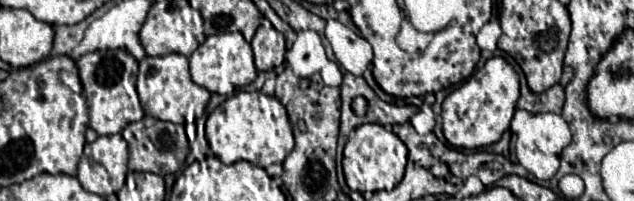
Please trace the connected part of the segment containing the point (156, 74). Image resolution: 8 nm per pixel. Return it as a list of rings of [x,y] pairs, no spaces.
[[[168,54],[168,56],[158,56],[158,58],[152,58],[152,56],[146,56],[142,62],[140,62],[140,72],[138,72],[138,82],[136,82],[136,90],[138,90],[138,96],[140,96],[140,104],[142,104],[142,108],[144,108],[144,112],[146,114],[152,114],[154,118],[160,118],[160,120],[166,120],[166,122],[174,122],[174,124],[180,124],[182,126],[187,127],[191,124],[190,122],[196,122],[196,116],[198,114],[204,114],[205,108],[210,100],[210,92],[206,90],[206,88],[202,88],[202,86],[196,86],[194,82],[192,82],[192,78],[190,78],[190,72],[188,72],[188,58],[186,56],[182,56],[182,54]]]

